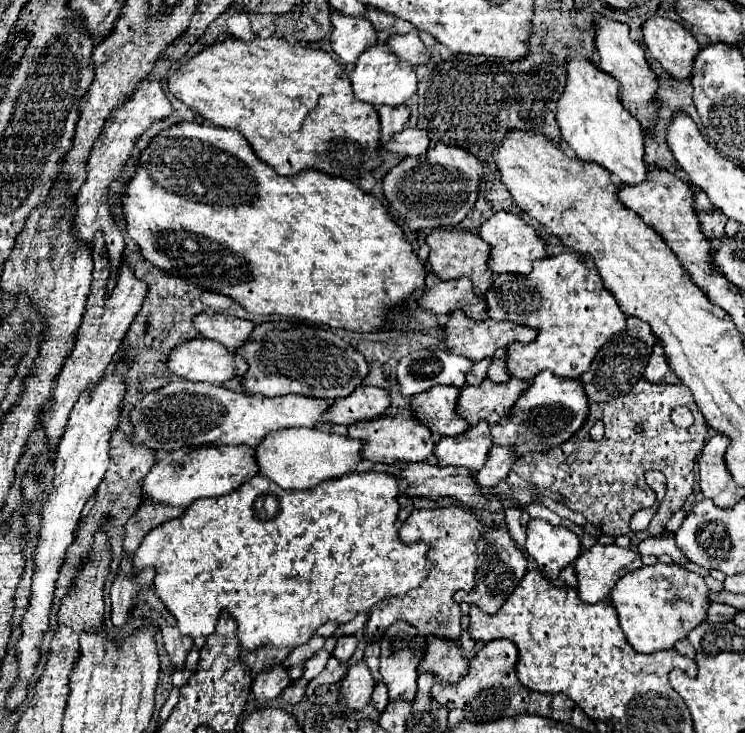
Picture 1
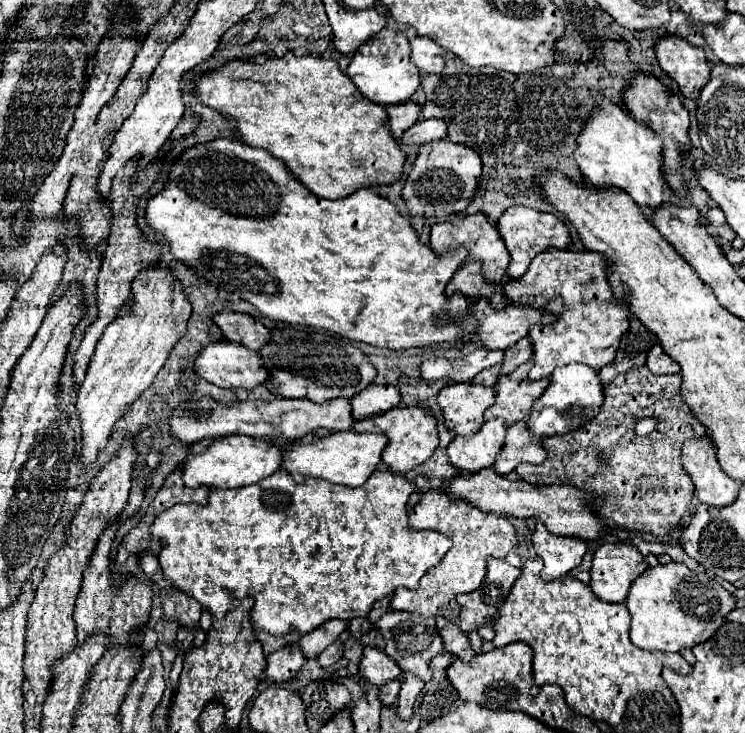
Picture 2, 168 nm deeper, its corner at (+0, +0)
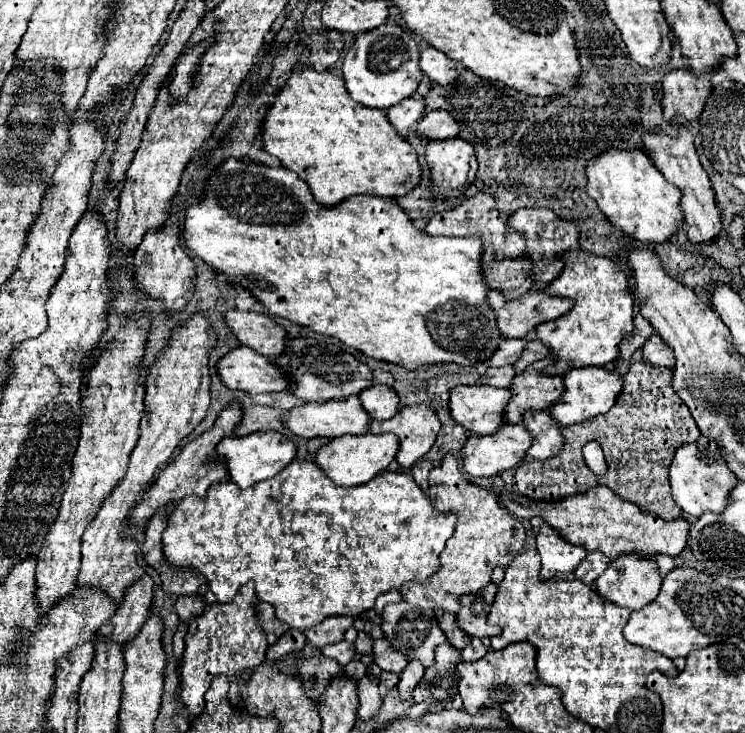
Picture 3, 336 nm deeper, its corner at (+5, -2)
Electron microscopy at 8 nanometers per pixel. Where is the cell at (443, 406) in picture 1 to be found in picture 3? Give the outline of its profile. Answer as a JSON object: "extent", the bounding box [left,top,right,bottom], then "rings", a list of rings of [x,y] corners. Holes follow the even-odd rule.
{"extent":[449,385,511,435],"rings":[[[461,385],[451,391],[449,407],[451,415],[457,423],[461,423],[467,431],[475,435],[491,435],[495,433],[501,425],[505,425],[505,407],[511,399],[511,389],[499,389],[491,385]]]}

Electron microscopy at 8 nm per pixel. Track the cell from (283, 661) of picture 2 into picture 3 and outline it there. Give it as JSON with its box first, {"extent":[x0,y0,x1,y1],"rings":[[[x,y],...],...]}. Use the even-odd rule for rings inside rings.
{"extent":[267,629,307,661],"rings":[[[289,629],[275,645],[271,645],[267,649],[267,659],[279,661],[279,659],[283,659],[285,655],[289,655],[293,651],[301,651],[303,645],[305,645],[305,641],[307,639],[305,639],[303,633],[299,633],[299,629]]]}

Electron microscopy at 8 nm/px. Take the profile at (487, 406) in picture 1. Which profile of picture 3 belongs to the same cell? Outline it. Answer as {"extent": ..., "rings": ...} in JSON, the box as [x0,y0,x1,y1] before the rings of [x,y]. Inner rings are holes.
{"extent":[507,361,565,423],"rings":[[[537,361],[527,371],[515,375],[511,391],[513,397],[507,405],[507,423],[521,423],[527,409],[549,409],[565,391],[563,377],[551,377],[541,371],[547,361]]]}

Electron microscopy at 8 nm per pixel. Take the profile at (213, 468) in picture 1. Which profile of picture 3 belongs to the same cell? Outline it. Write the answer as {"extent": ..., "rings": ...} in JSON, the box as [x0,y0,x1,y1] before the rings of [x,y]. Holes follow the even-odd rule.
{"extent":[217,431,297,487],"rings":[[[259,431],[259,433],[245,435],[245,437],[227,437],[227,439],[223,439],[217,447],[217,453],[221,457],[225,457],[231,481],[237,483],[239,487],[249,487],[255,481],[271,479],[281,469],[285,469],[297,457],[297,447],[281,433],[271,433],[271,431],[261,433]]]}

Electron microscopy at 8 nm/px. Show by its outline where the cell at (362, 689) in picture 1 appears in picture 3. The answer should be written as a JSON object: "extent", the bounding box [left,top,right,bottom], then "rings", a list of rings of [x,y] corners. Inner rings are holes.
{"extent":[373,639,409,673],"rings":[[[377,639],[373,645],[373,655],[375,655],[375,663],[385,669],[385,671],[393,671],[393,673],[401,673],[409,659],[403,653],[397,653],[385,639]]]}

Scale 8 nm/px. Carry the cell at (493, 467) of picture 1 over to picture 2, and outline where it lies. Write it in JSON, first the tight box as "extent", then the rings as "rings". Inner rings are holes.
{"extent":[494,421,546,475],"rings":[[[520,421],[520,423],[514,423],[512,427],[508,427],[506,443],[504,443],[500,455],[496,457],[494,471],[498,475],[508,475],[510,471],[516,469],[518,463],[522,463],[522,461],[542,463],[544,457],[546,457],[546,453],[542,449],[542,439],[532,439],[532,435],[528,435],[528,431],[524,431],[524,421]]]}

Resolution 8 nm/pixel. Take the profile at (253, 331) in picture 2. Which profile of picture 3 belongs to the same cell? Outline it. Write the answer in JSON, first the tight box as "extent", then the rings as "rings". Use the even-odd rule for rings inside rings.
{"extent":[225,309,287,359],"rings":[[[231,309],[231,311],[227,311],[225,321],[231,327],[231,331],[235,333],[235,337],[243,345],[251,347],[253,351],[257,351],[269,359],[283,355],[283,351],[287,347],[287,331],[285,331],[285,327],[277,325],[267,315],[255,313],[255,311]]]}

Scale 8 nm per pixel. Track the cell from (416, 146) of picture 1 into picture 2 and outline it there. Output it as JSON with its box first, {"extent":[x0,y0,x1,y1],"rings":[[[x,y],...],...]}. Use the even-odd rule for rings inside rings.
{"extent":[400,119,446,147],"rings":[[[424,119],[424,121],[414,123],[408,131],[404,131],[404,135],[400,137],[400,143],[420,147],[428,141],[444,139],[444,137],[446,137],[446,127],[440,119]]]}

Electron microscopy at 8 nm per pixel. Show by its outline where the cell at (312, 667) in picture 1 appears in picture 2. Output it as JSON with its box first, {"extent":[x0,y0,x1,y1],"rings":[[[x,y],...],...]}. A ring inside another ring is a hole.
{"extent":[318,641,342,667],"rings":[[[336,641],[332,647],[328,647],[328,649],[318,657],[318,665],[320,665],[320,667],[330,667],[330,665],[334,665],[340,657],[342,657],[342,643]]]}

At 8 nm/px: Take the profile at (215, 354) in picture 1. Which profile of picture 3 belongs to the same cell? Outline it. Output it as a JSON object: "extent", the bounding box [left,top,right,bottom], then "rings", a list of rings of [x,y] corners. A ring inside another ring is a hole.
{"extent":[217,347,289,395],"rings":[[[249,347],[233,349],[233,353],[219,361],[217,369],[227,387],[247,395],[289,389],[289,381],[281,367]]]}

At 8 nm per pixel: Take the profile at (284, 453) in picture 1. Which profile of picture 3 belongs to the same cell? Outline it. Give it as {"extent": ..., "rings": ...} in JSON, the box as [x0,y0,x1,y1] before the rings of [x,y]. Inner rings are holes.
{"extent":[315,433,399,487],"rings":[[[365,433],[347,435],[323,445],[315,457],[315,463],[329,475],[329,479],[339,487],[355,487],[371,481],[377,473],[385,471],[399,451],[399,439],[393,433]]]}

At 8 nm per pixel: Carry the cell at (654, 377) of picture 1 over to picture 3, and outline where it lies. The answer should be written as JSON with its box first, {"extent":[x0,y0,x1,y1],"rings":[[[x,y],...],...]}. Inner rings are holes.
{"extent":[643,333,673,369],"rings":[[[653,333],[647,343],[643,345],[643,357],[647,361],[651,361],[651,365],[659,365],[659,367],[667,367],[667,369],[673,369],[673,351],[671,347],[657,335]]]}

